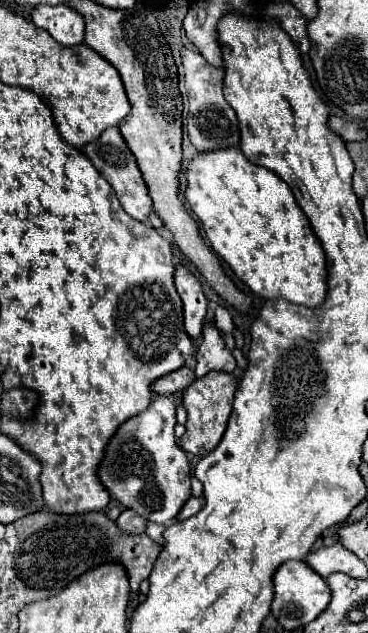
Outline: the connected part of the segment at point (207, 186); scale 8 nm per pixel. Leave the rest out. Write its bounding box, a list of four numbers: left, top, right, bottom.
[185,147,327,307]

